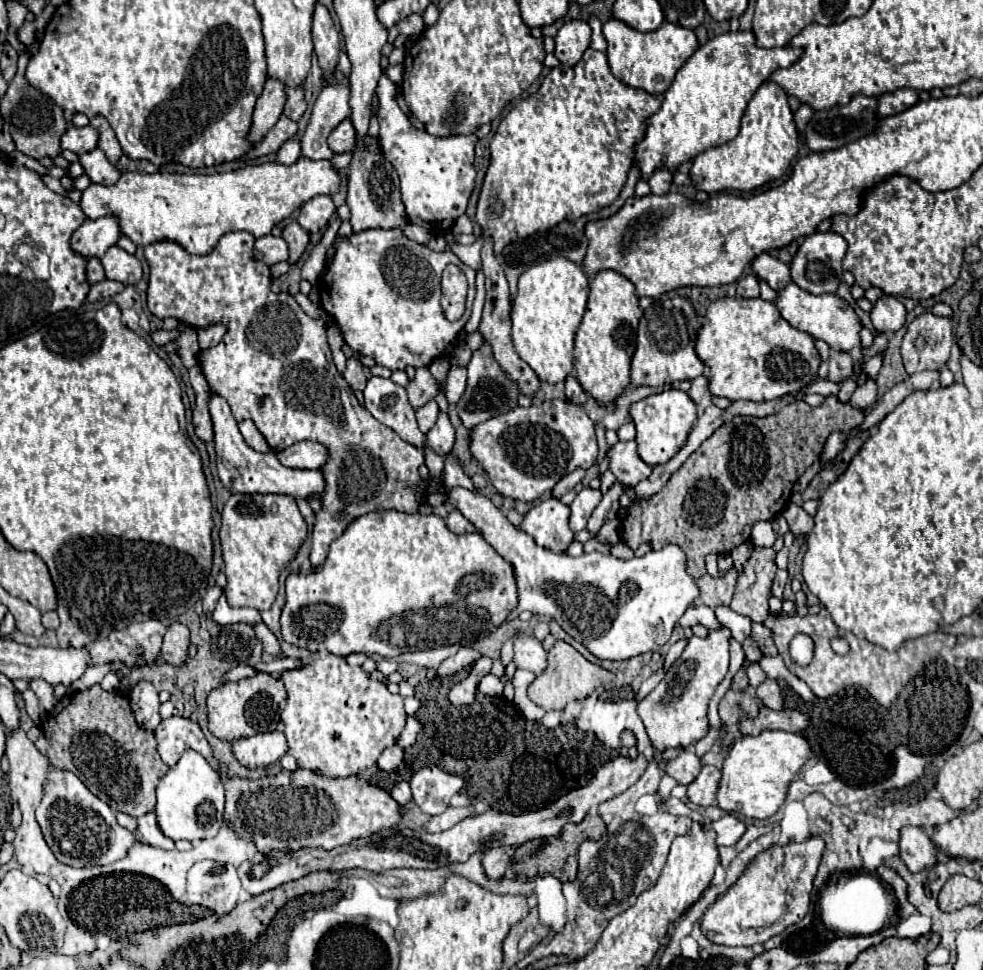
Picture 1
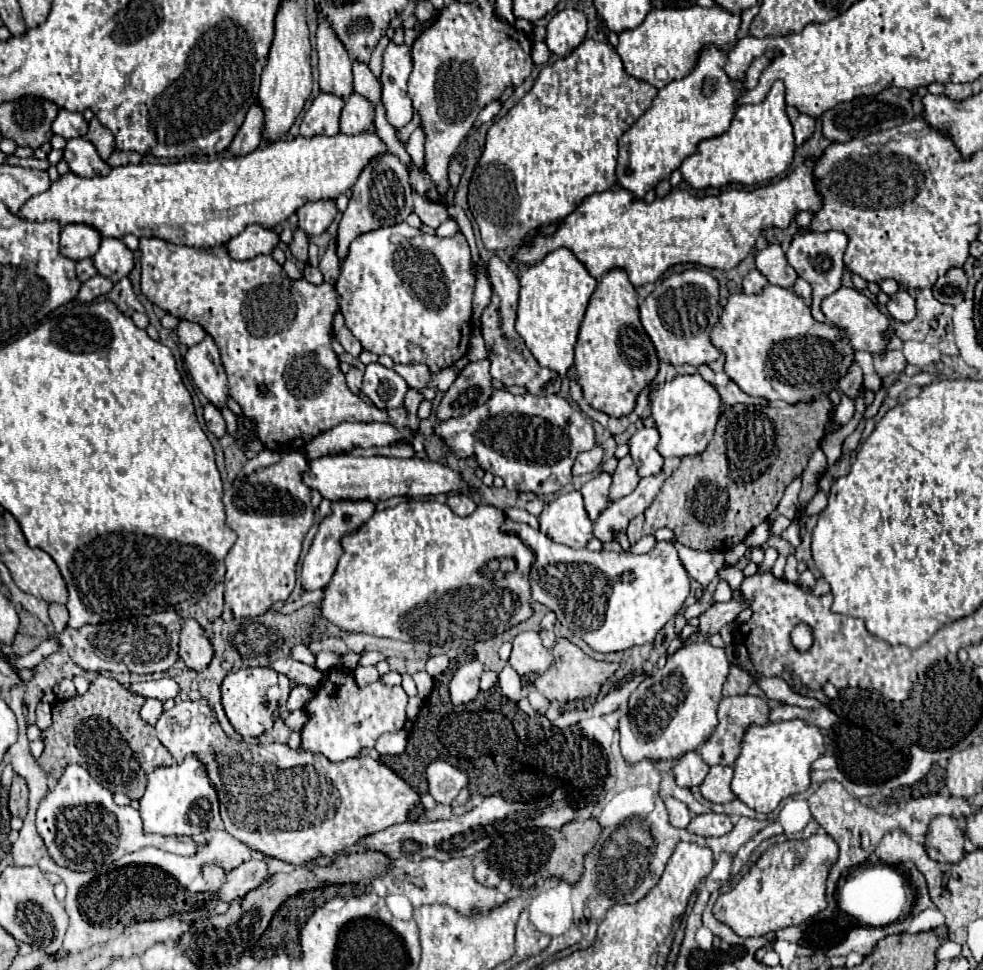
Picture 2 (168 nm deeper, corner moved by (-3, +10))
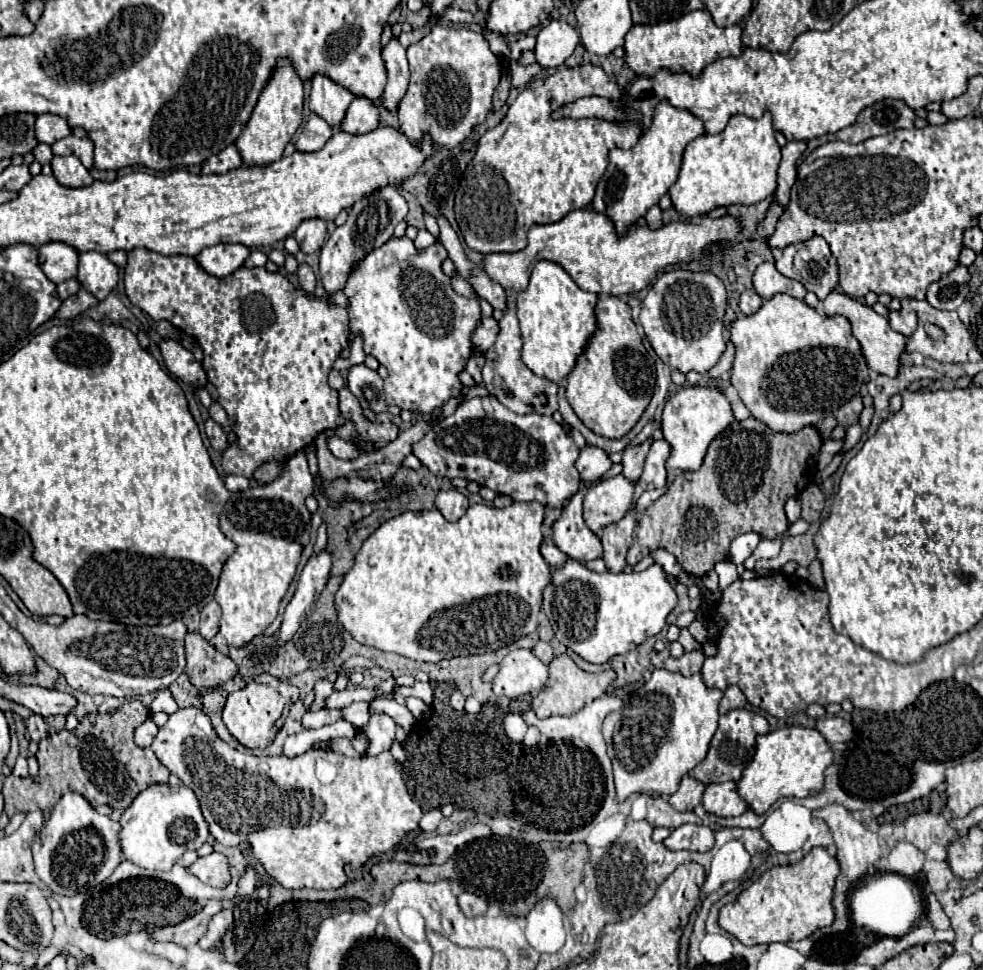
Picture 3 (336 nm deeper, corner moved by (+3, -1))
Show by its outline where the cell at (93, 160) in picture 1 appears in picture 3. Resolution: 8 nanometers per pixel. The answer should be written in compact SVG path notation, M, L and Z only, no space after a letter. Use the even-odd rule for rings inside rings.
M64 155L64 157L54 157L52 159L52 171L54 177L64 185L64 187L88 187L94 183L92 175L88 169L80 163L76 155Z

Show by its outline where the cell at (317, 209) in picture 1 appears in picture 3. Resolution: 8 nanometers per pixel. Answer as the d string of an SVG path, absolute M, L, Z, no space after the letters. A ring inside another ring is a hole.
M324 219L302 221L294 231L294 239L300 243L300 249L304 253L314 253L322 249L326 241L326 221Z

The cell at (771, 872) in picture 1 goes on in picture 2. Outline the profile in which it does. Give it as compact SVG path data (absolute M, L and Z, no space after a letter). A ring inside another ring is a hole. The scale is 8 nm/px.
M818 832L806 840L792 840L774 844L766 850L750 872L714 904L714 916L728 924L738 936L764 936L774 930L798 926L826 908L826 878L832 864L838 860L838 844L826 834ZM792 846L792 856L790 856ZM784 852L786 866L784 866Z

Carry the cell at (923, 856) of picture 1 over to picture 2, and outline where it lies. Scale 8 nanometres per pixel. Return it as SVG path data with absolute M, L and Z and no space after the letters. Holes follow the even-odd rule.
M936 816L926 834L926 850L936 862L960 862L966 854L964 850L966 834L958 820L952 816Z

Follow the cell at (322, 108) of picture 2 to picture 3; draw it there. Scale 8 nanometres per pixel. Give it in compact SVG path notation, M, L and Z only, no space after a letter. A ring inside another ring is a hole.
M312 113L308 117L298 141L296 141L296 149L306 151L306 153L318 151L318 149L322 149L326 145L326 141L332 137L332 133L334 133L334 129L322 117Z

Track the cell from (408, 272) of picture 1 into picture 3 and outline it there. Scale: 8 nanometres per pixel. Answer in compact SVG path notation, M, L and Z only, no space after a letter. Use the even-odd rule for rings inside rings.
M392 237L382 247L370 251L362 261L358 261L344 285L344 295L348 299L348 317L350 333L362 335L364 353L378 359L390 375L384 379L384 391L388 405L398 405L412 413L434 413L448 401L452 395L460 393L458 373L466 367L472 345L470 333L480 319L480 305L476 299L466 299L458 295L452 287L452 279L444 275L442 261L448 257L442 243L434 243L428 249L418 251L408 237Z

